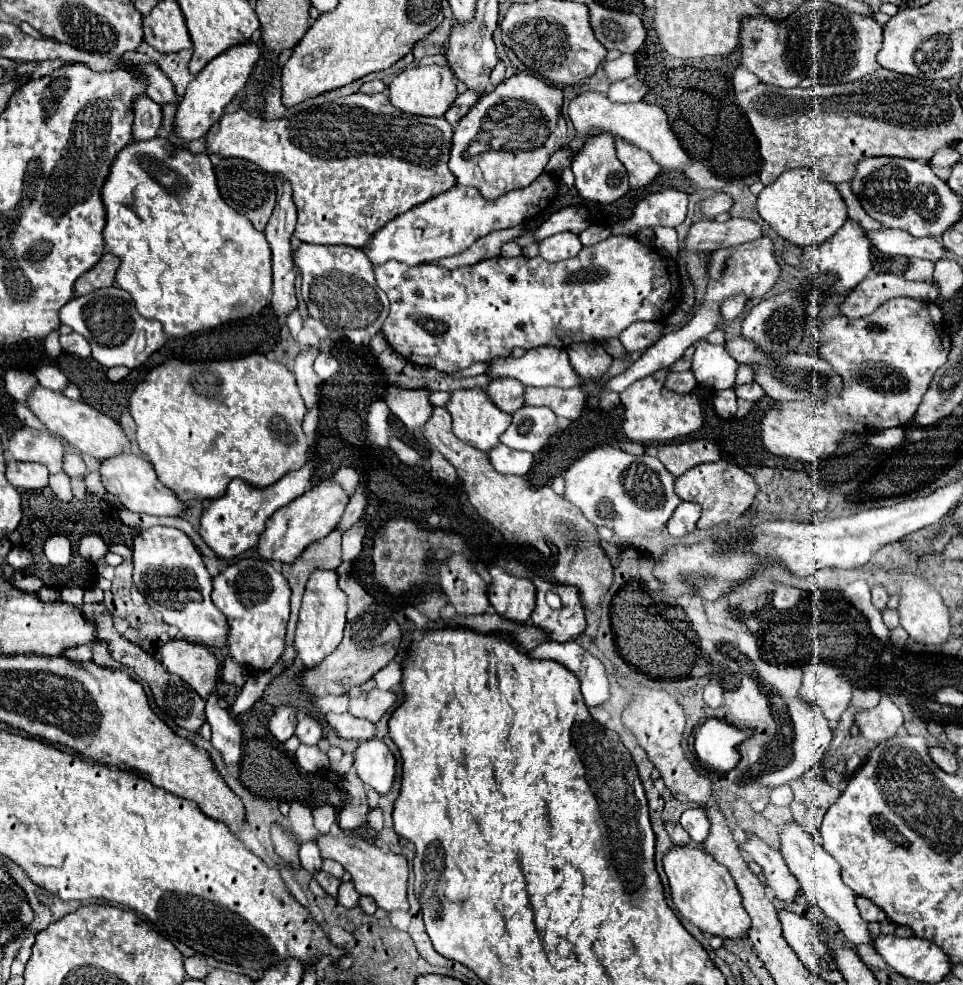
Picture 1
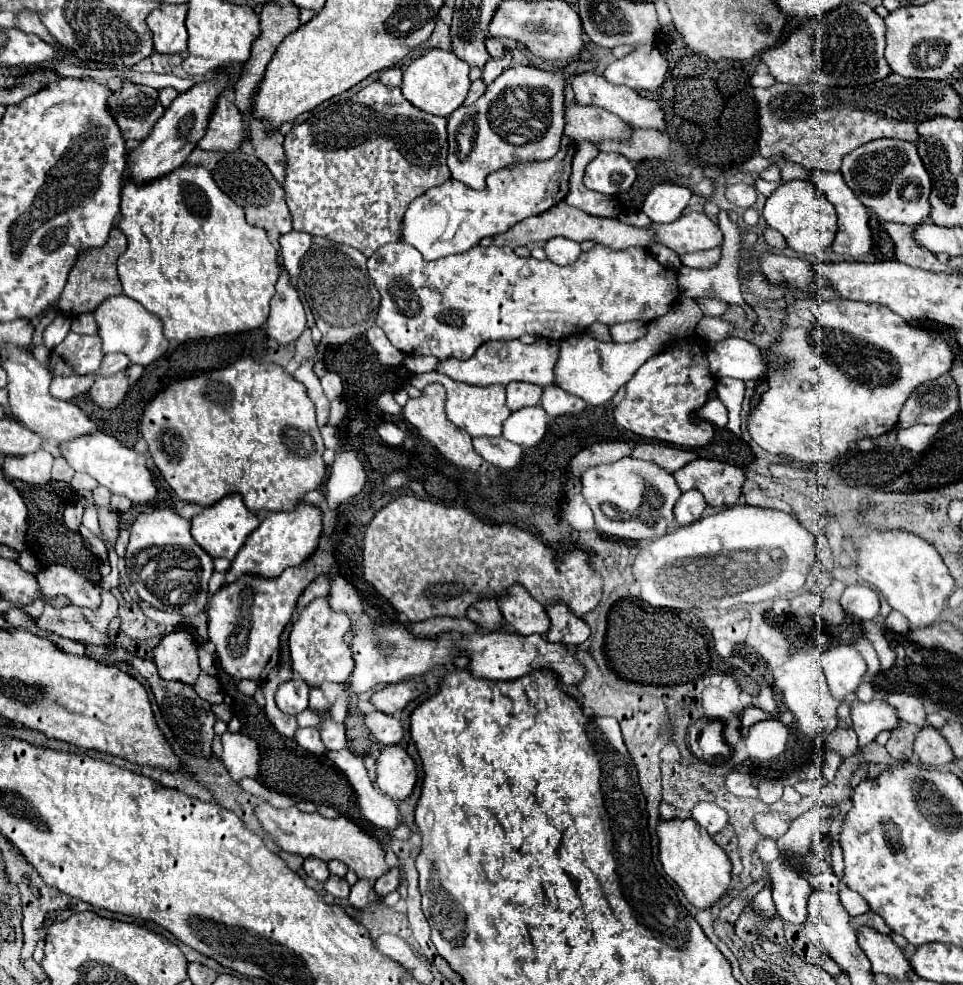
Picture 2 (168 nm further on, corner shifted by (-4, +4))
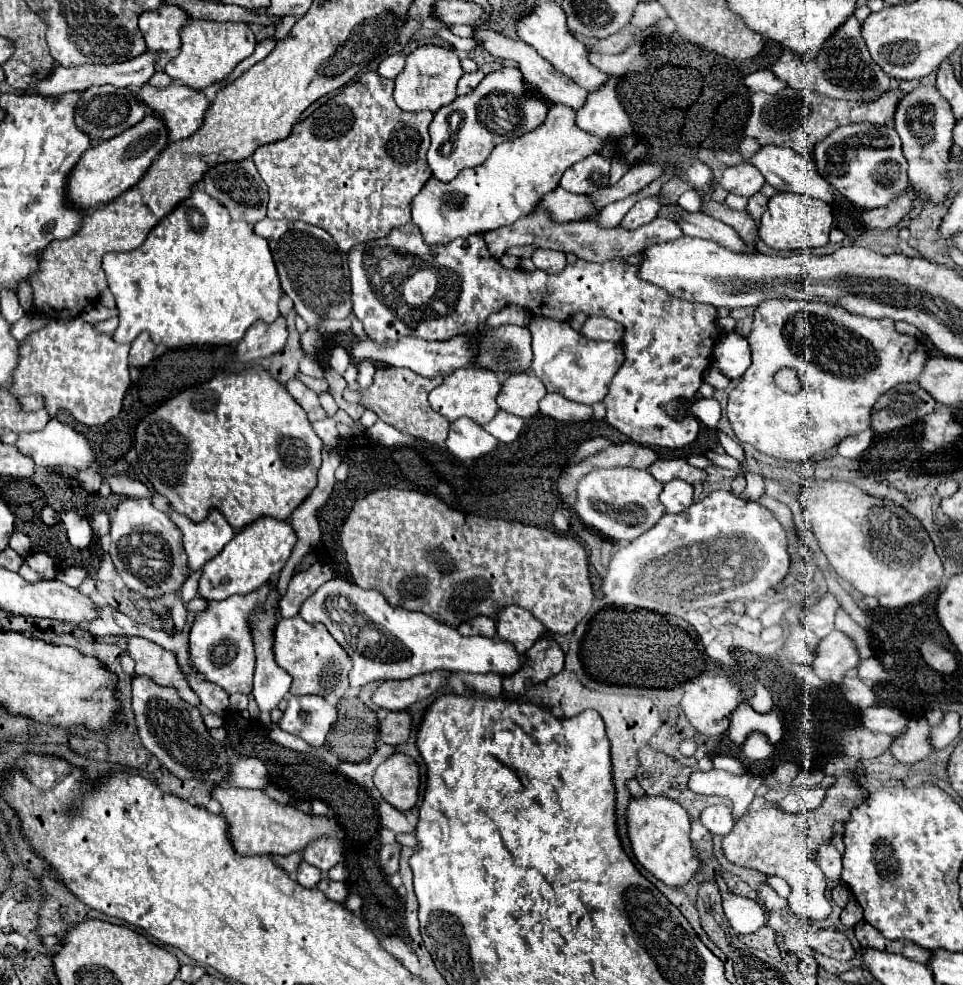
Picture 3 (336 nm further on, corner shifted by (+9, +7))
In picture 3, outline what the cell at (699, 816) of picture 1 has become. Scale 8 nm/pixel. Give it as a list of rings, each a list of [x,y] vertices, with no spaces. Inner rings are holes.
[[[712,805],[712,807],[706,807],[700,817],[698,817],[698,823],[702,827],[706,827],[712,835],[728,835],[734,827],[734,819],[732,819],[732,813],[728,807],[724,805]]]

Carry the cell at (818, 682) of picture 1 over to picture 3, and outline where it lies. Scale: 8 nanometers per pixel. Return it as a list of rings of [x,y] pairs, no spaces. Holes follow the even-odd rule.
[[[832,631],[828,637],[820,639],[814,659],[814,671],[822,681],[830,685],[840,685],[846,673],[858,667],[858,663],[860,659],[856,647],[852,639],[848,639],[844,633]]]

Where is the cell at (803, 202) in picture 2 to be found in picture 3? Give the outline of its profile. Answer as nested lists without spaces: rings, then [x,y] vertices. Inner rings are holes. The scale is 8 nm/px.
[[[776,193],[768,201],[768,211],[762,215],[758,233],[760,239],[776,251],[814,249],[814,247],[824,247],[828,243],[828,233],[832,229],[832,223],[834,223],[834,215],[828,203],[798,193]]]

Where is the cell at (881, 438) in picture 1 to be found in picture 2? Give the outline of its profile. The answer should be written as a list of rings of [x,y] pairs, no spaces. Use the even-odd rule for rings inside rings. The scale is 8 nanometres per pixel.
[[[915,424],[911,428],[899,428],[897,430],[897,440],[903,448],[909,448],[913,452],[921,452],[925,450],[933,436],[937,434],[937,426],[923,426],[923,424]]]

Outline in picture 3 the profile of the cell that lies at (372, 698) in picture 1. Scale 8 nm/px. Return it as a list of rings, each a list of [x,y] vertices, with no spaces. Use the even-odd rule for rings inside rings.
[[[446,671],[422,673],[418,677],[402,681],[384,681],[372,695],[374,705],[388,711],[402,711],[412,703],[428,697],[436,689],[446,685]]]

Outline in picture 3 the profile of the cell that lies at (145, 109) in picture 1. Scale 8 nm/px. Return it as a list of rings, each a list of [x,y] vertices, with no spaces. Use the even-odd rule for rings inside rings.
[[[102,85],[102,87],[92,87],[80,93],[80,101],[76,105],[76,125],[90,133],[94,141],[106,141],[122,131],[134,127],[138,121],[144,119],[146,115],[146,105],[134,97],[134,91],[128,87],[114,87],[114,85]]]

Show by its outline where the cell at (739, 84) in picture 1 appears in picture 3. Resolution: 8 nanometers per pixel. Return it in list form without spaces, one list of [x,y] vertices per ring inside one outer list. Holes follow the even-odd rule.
[[[768,69],[762,71],[754,71],[746,77],[746,87],[752,91],[768,91],[768,93],[778,93],[780,89],[784,89],[786,85]]]

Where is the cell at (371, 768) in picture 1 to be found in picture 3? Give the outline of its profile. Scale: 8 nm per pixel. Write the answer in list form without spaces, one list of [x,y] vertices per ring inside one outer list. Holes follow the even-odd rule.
[[[404,753],[390,755],[384,763],[380,763],[376,767],[374,785],[382,793],[382,799],[388,801],[392,807],[396,807],[400,811],[410,811],[418,801],[418,787],[420,787],[420,775],[418,775],[416,761]]]

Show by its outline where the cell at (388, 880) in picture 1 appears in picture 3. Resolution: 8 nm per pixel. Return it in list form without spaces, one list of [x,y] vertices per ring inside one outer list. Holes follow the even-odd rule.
[[[218,787],[212,791],[212,797],[222,805],[224,817],[228,821],[230,837],[234,843],[234,849],[240,855],[290,855],[290,853],[302,853],[306,845],[310,845],[316,839],[332,837],[342,841],[344,833],[338,827],[334,819],[328,815],[316,817],[302,813],[290,805],[280,805],[272,801],[270,797],[262,795],[262,791],[256,789],[236,789],[236,787]]]

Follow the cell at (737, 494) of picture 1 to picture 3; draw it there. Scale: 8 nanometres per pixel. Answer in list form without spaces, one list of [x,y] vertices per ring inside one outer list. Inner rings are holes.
[[[658,459],[648,467],[648,471],[662,483],[668,483],[672,479],[682,479],[690,485],[708,483],[708,473],[698,467],[692,467],[686,459]]]

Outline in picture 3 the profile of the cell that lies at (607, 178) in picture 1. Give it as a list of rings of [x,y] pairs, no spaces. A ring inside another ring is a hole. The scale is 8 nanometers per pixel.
[[[594,153],[574,163],[570,169],[566,169],[566,173],[560,179],[560,187],[576,195],[586,195],[600,187],[606,187],[608,179],[610,179],[610,161]]]

